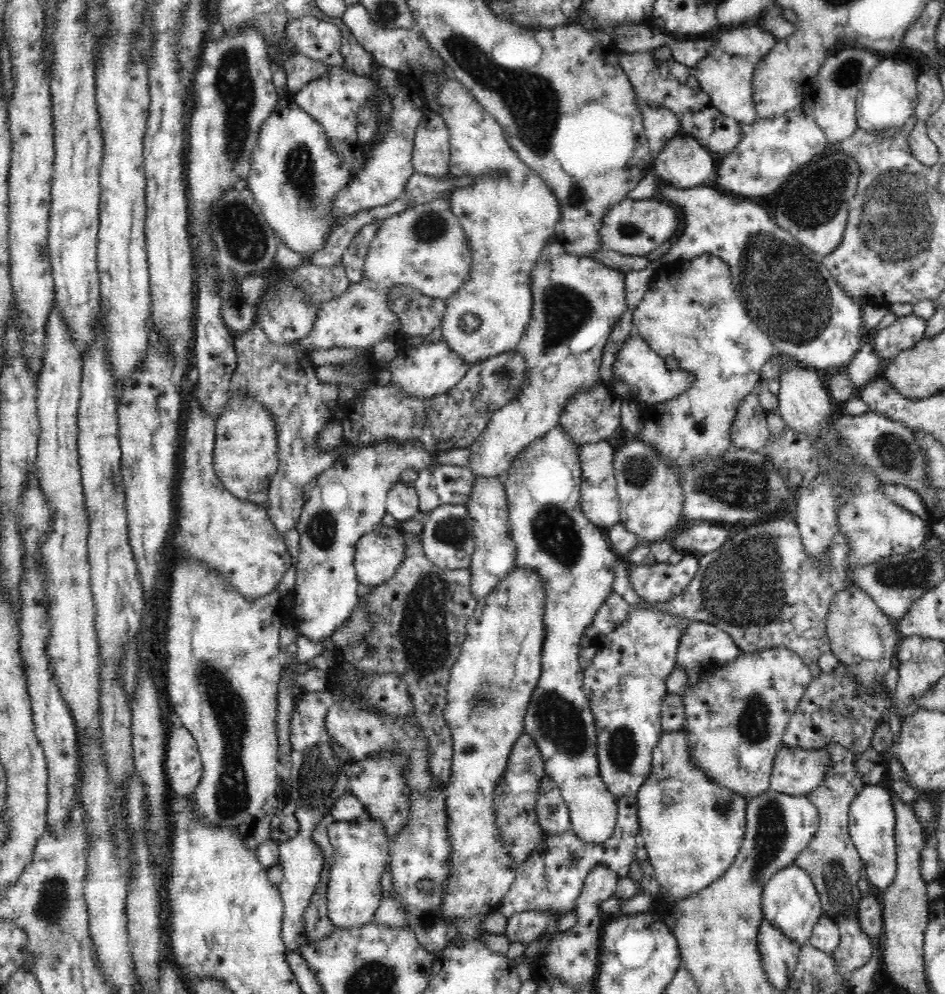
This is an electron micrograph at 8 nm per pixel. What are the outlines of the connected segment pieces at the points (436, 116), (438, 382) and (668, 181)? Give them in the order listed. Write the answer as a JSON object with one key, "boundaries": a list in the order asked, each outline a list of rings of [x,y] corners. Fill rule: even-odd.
{"boundaries":[[[[424,110],[423,118],[416,127],[413,167],[415,172],[428,176],[442,179],[448,177],[454,183],[454,190],[465,190],[477,179],[474,176],[453,176],[449,171],[450,134],[450,129],[440,113]]],[[[443,338],[438,342],[404,346],[388,366],[388,370],[392,372],[391,382],[404,390],[406,395],[420,399],[432,398],[432,396],[443,395],[448,392],[464,378],[468,369],[464,360],[460,359],[460,356],[446,344]]],[[[681,133],[667,143],[657,159],[653,159],[654,175],[662,184],[676,188],[703,186],[716,168],[717,162],[711,153],[692,136]],[[682,147],[692,149],[691,157],[678,157],[676,150]]]]}

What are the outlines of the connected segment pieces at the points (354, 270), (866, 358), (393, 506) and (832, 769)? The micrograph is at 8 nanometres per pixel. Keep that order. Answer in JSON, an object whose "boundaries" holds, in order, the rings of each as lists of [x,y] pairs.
{"boundaries":[[[[374,221],[362,226],[362,228],[356,232],[355,237],[352,238],[349,247],[344,251],[341,262],[344,263],[346,276],[350,279],[350,282],[358,284],[360,280],[364,278],[364,263],[371,242],[380,226],[380,221]]],[[[864,343],[860,347],[854,360],[848,364],[846,374],[852,380],[856,394],[865,384],[881,377],[884,362],[870,343]]],[[[400,482],[394,484],[388,492],[386,511],[398,524],[420,512],[415,488]]],[[[831,743],[822,748],[830,757],[829,771],[820,783],[805,797],[819,812],[819,827],[810,839],[808,846],[800,851],[793,864],[808,873],[818,891],[822,910],[836,921],[840,931],[838,948],[831,953],[836,961],[838,973],[848,975],[870,962],[873,944],[866,932],[860,930],[857,906],[862,895],[858,891],[858,882],[864,876],[864,863],[849,835],[848,815],[850,803],[857,797],[857,792],[866,784],[855,771],[855,755],[845,746]]]]}

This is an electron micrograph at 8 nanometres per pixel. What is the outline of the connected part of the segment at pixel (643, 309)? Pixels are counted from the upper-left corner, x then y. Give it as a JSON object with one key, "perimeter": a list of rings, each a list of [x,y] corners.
{"perimeter":[[[706,254],[697,256],[692,260],[676,260],[665,266],[660,266],[655,270],[644,298],[642,298],[640,304],[638,304],[633,312],[633,326],[635,332],[639,333],[639,336],[648,343],[648,346],[650,346],[658,356],[664,358],[667,356],[674,356],[674,358],[678,360],[679,368],[688,371],[688,373],[692,373],[693,376],[692,386],[690,386],[684,394],[676,396],[674,400],[660,402],[658,405],[647,407],[642,413],[645,422],[643,429],[636,437],[642,439],[644,443],[652,445],[652,447],[658,451],[660,458],[673,466],[676,471],[679,471],[680,468],[690,468],[690,465],[700,464],[700,462],[706,462],[706,460],[718,460],[718,457],[723,452],[726,452],[727,448],[730,448],[733,445],[731,443],[730,429],[742,400],[744,400],[761,382],[760,371],[764,364],[771,359],[772,355],[777,354],[772,341],[760,330],[759,324],[754,322],[754,319],[747,313],[747,308],[739,299],[733,286],[733,279],[731,278],[731,270],[728,263],[724,262],[724,260],[716,255]]]}

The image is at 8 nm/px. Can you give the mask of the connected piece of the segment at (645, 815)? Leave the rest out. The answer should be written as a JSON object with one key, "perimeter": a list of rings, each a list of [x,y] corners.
{"perimeter":[[[682,729],[667,733],[663,734],[658,745],[653,748],[650,776],[639,788],[636,798],[639,838],[646,847],[656,880],[660,883],[656,898],[669,903],[695,895],[718,880],[732,866],[745,837],[748,800],[706,778],[704,771],[700,771],[694,764]]]}

